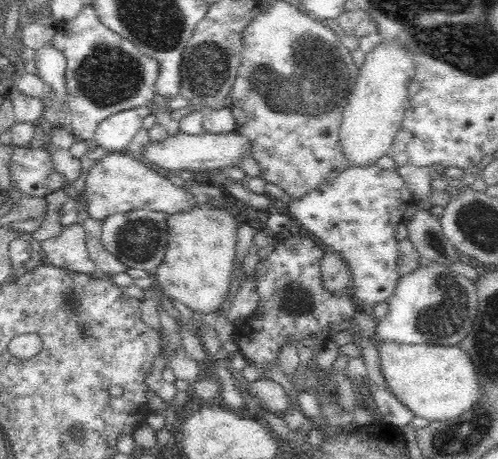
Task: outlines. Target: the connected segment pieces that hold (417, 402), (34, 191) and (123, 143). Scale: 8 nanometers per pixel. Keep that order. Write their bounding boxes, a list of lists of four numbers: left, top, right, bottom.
[[376,340,482,422],[10,146,55,197],[93,109,142,153]]

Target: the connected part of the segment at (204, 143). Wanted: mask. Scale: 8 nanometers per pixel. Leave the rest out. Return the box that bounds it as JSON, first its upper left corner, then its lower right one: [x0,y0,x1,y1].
[136,131,253,176]

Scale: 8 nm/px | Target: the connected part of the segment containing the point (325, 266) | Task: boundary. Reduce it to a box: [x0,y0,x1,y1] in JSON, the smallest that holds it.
[320,250,352,295]

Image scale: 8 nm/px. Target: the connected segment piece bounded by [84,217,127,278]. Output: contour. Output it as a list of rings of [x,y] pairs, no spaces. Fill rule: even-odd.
[[[86,217],[86,224],[84,224],[85,243],[95,268],[111,278],[114,274],[127,272],[127,268],[104,248],[101,239],[101,226],[101,220],[92,220],[92,217]]]

